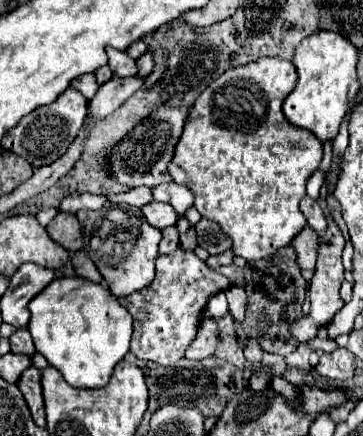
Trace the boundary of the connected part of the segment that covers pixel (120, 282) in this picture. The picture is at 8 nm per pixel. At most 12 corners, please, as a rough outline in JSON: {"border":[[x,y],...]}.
{"border":[[138,208],[80,210],[114,298],[148,286],[162,232]]}

